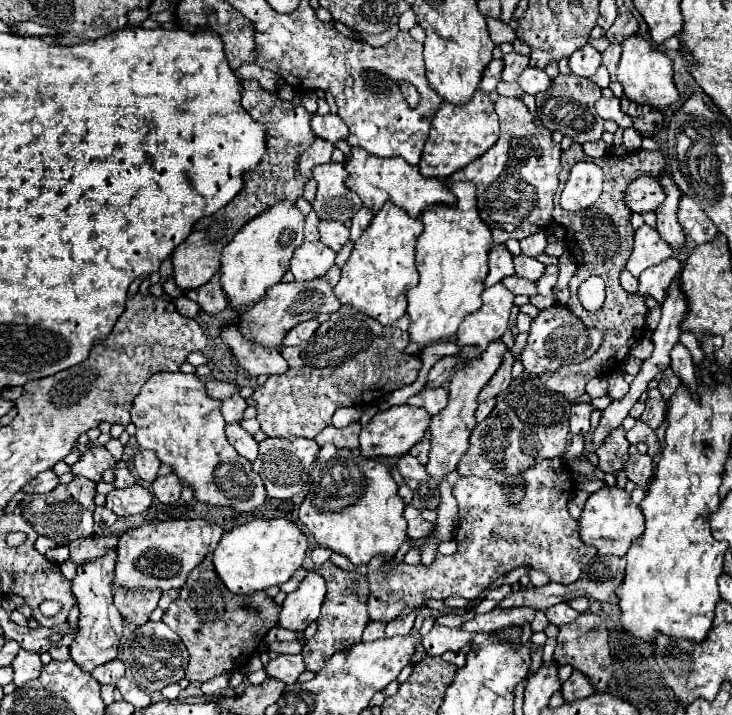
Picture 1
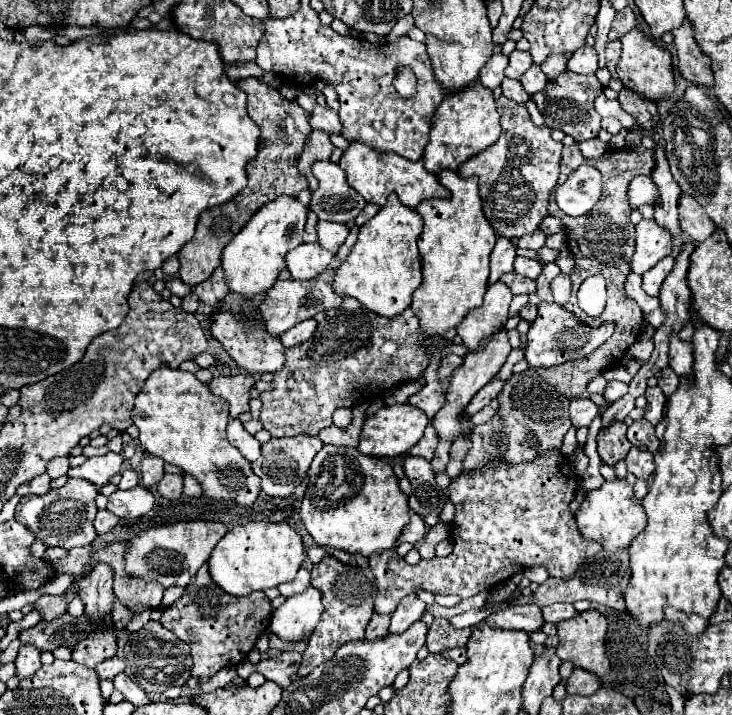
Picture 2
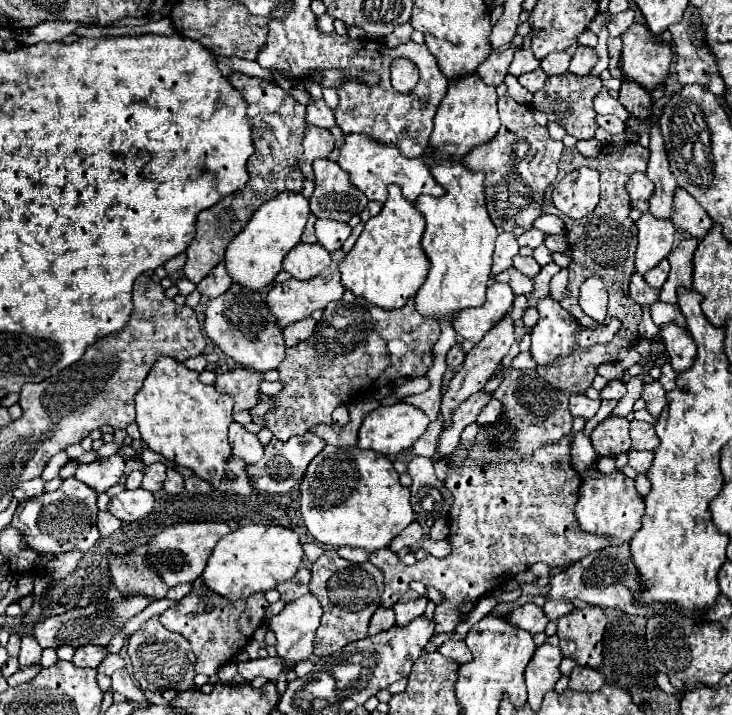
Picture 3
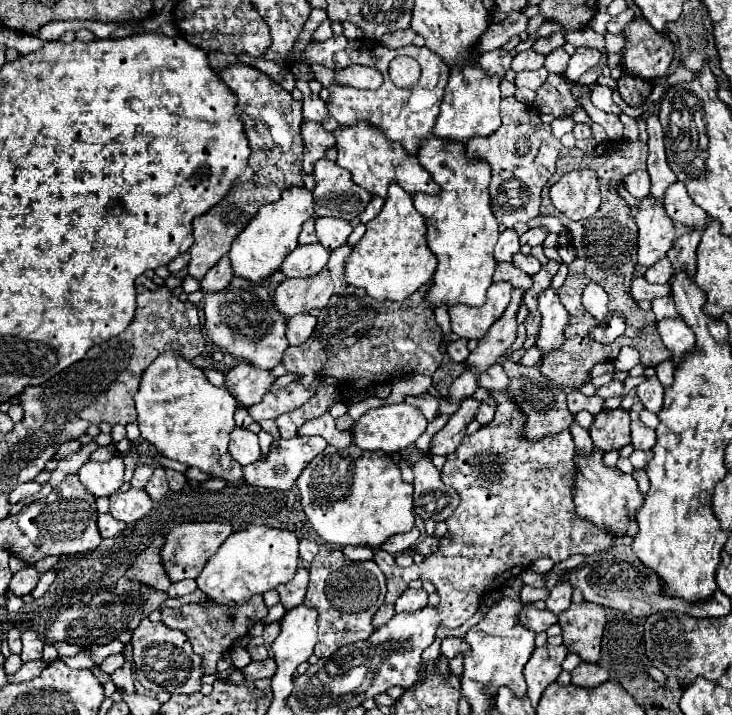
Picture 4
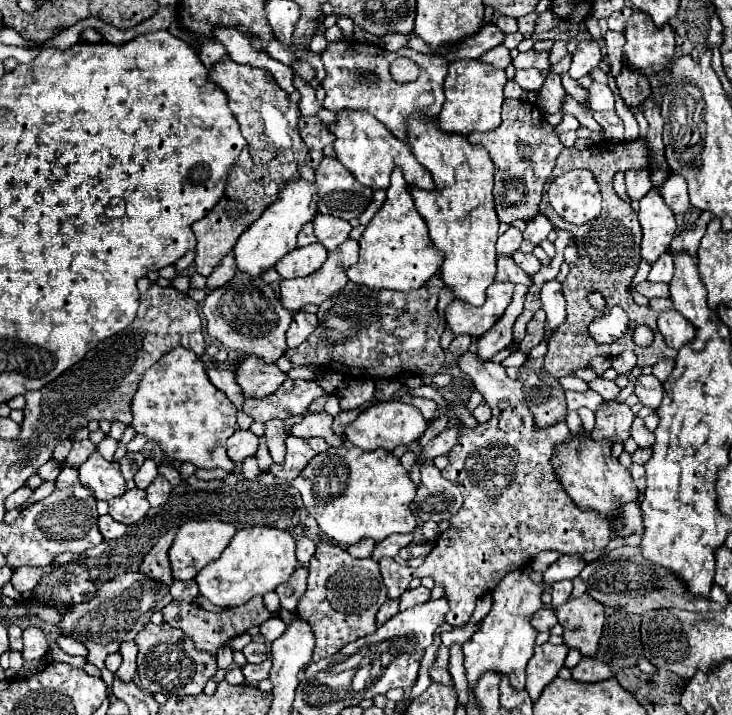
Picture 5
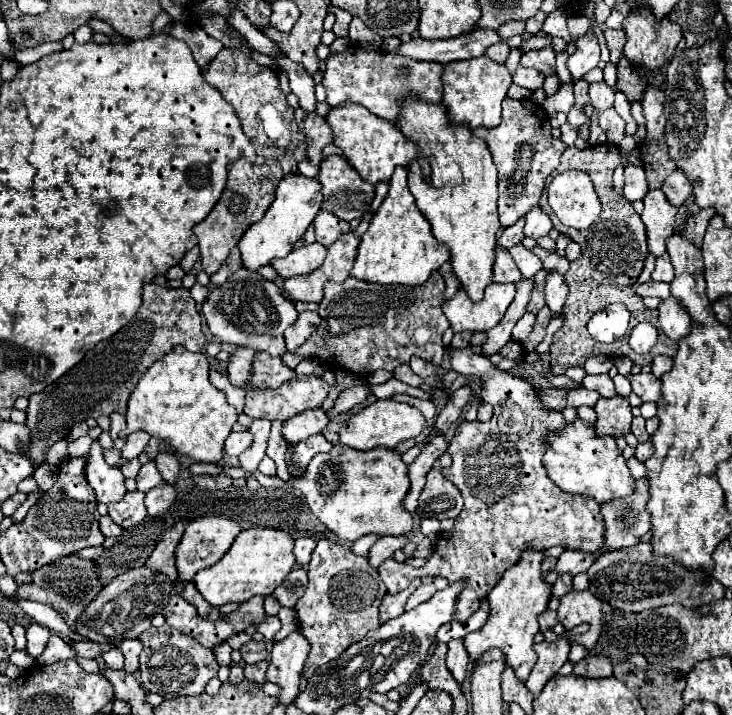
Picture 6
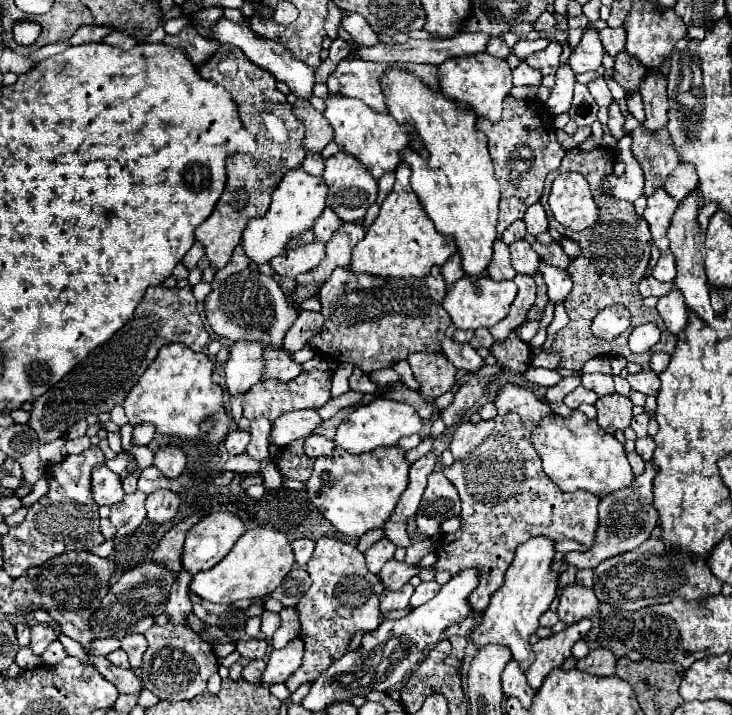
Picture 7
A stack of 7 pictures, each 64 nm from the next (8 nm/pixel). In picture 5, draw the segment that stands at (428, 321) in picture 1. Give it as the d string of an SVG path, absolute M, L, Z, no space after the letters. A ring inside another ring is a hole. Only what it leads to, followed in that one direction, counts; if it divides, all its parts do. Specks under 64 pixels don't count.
M414 112L408 116L408 142L412 146L414 156L420 160L422 166L426 166L432 174L432 180L436 184L434 190L420 190L416 186L410 188L410 194L414 198L414 204L420 212L420 216L426 220L430 238L436 248L444 252L444 264L442 264L442 280L444 286L450 288L456 298L480 306L486 298L486 288L494 282L496 274L496 250L494 244L498 240L498 216L494 210L494 164L488 156L488 152L480 144L470 144L466 136L442 132L438 126L438 118L420 116L420 112Z

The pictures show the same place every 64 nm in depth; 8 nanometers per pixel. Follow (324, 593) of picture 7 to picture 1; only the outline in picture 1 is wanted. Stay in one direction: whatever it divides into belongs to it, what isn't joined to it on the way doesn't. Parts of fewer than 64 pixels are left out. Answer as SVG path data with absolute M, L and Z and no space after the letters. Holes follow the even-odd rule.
M324 562L322 566L316 566L316 572L324 574L327 592L324 604L322 604L322 614L318 620L318 630L316 630L314 638L304 644L304 650L302 650L306 670L310 670L310 672L318 672L334 652L360 642L362 632L364 632L366 624L370 622L370 616L366 610L366 602L370 596L366 574L348 572L336 568L334 564L328 564L328 562Z

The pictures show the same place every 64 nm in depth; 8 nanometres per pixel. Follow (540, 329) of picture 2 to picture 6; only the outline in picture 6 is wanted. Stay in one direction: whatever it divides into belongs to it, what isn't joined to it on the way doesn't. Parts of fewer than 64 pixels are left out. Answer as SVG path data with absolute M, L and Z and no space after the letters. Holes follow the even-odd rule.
M556 270L548 272L548 276L546 276L546 304L550 306L554 316L558 316L562 312L562 306L566 302L566 294L568 294L566 278ZM615 303L613 309L606 308L597 312L590 319L587 330L597 342L614 342L628 332L629 321L627 308L621 303Z

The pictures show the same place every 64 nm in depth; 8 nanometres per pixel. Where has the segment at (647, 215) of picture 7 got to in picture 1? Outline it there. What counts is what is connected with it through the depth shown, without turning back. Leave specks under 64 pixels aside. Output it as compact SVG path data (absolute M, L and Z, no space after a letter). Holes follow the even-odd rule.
M644 224L636 230L634 250L632 250L632 256L626 264L626 270L638 278L646 268L660 264L668 256L672 256L670 244L660 238L656 228Z

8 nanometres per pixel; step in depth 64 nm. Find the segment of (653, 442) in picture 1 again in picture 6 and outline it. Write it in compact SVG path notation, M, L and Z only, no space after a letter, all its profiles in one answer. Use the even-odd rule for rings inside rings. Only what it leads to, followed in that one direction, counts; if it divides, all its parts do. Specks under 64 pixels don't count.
M636 416L632 420L632 434L638 438L638 442L648 442L650 440L650 434L644 428L644 418L642 416Z

